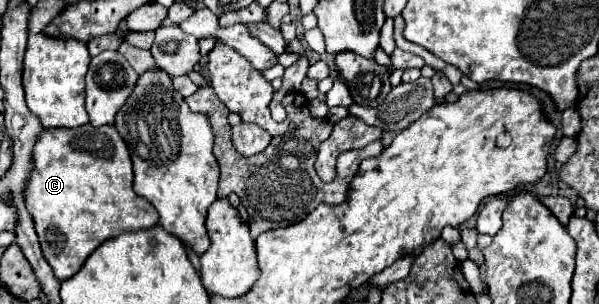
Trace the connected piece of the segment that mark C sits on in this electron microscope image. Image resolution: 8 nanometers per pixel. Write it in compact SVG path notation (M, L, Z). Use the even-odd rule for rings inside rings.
M85 124L81 128L47 128L37 136L37 142L33 146L33 168L29 172L27 184L25 184L25 206L35 222L35 232L41 242L41 250L49 266L53 268L55 276L59 280L71 278L77 268L83 266L85 258L107 238L117 236L121 232L131 232L137 228L151 228L157 224L157 212L149 204L149 200L137 196L133 192L133 170L131 170L131 156L127 150L127 144L121 140L119 132L115 134L115 126L101 126L93 128L91 124ZM87 134L91 140L83 142L81 136ZM77 152L91 154L91 158L73 156Z

